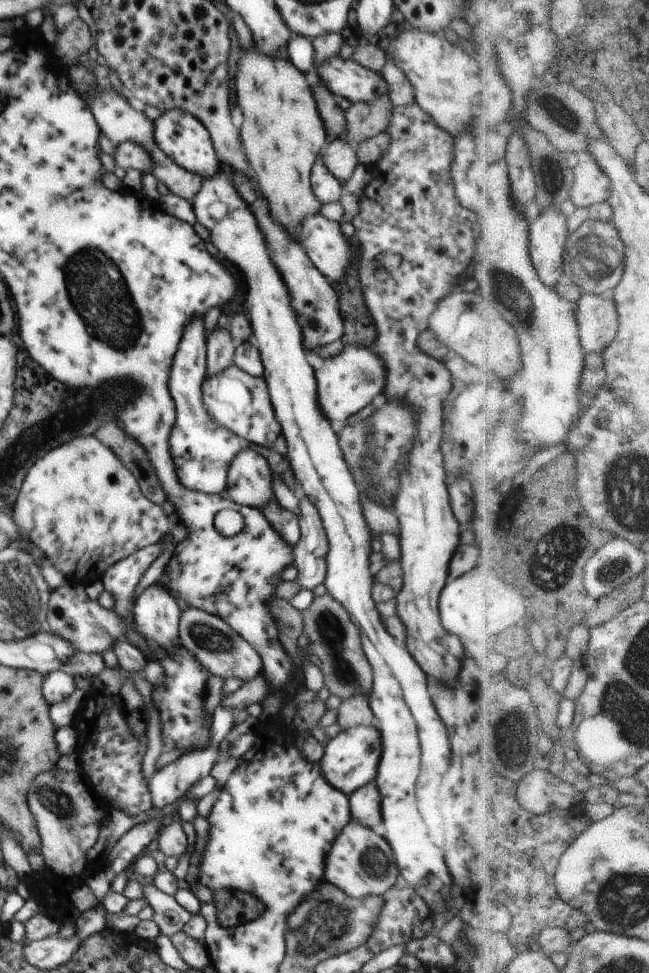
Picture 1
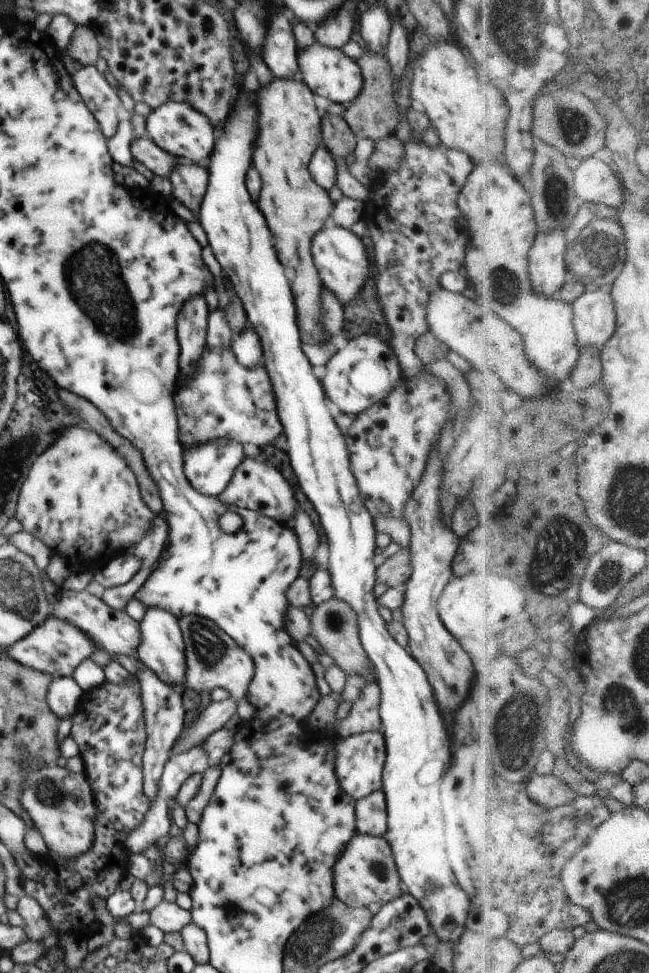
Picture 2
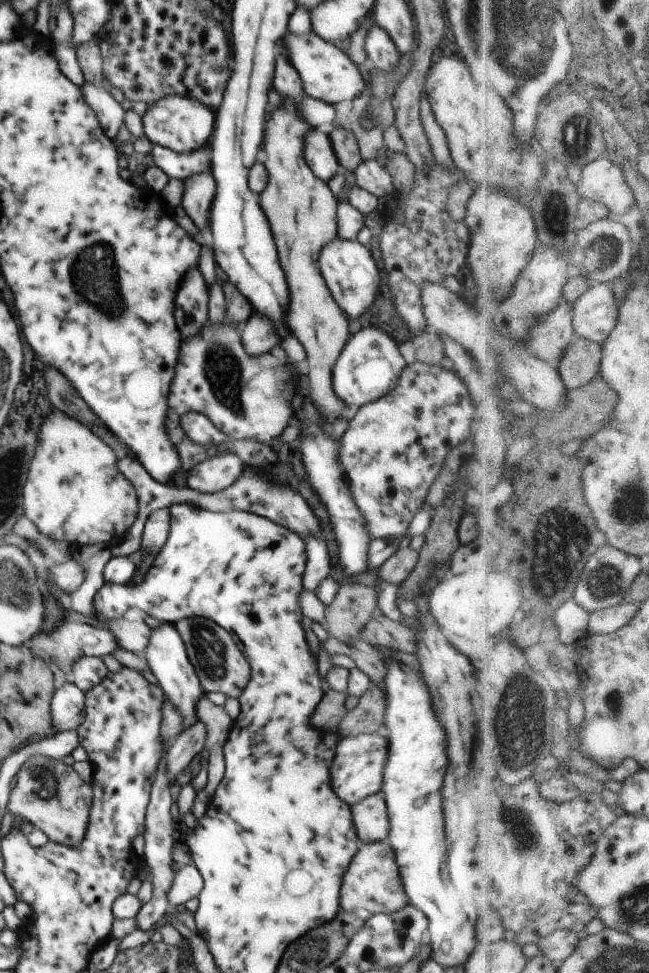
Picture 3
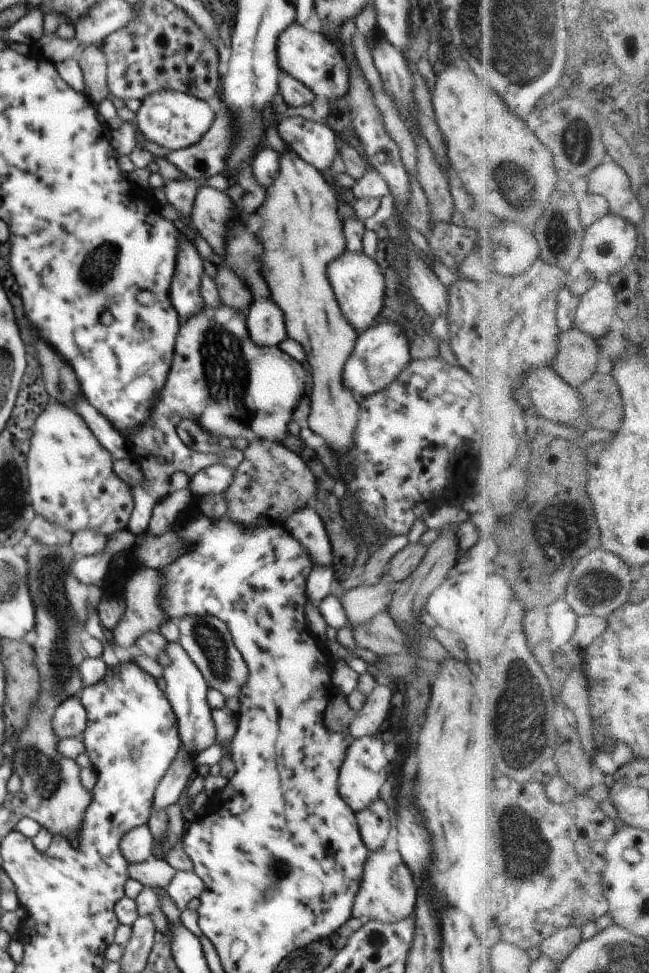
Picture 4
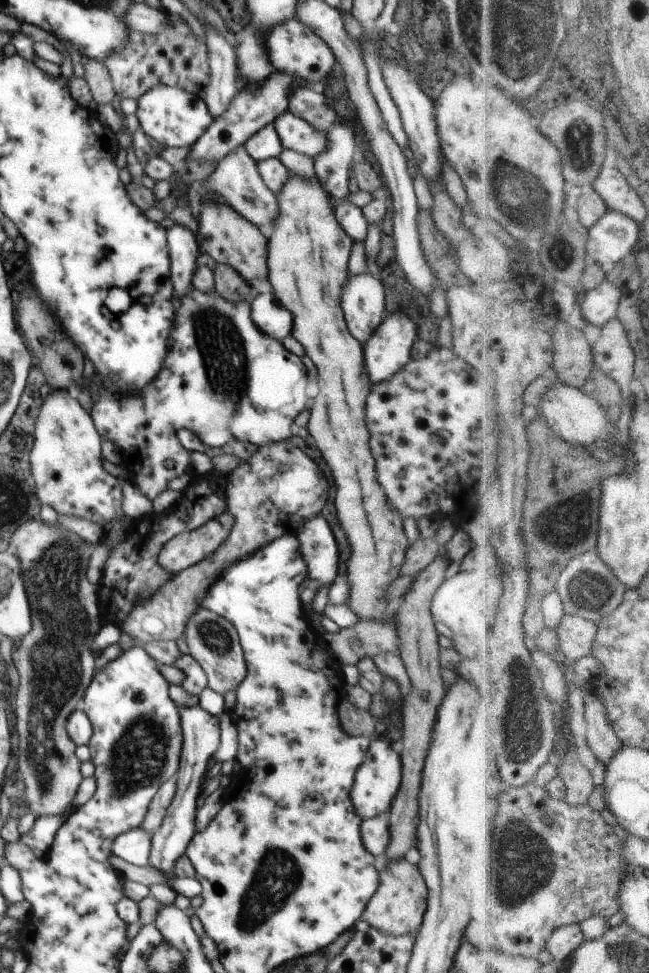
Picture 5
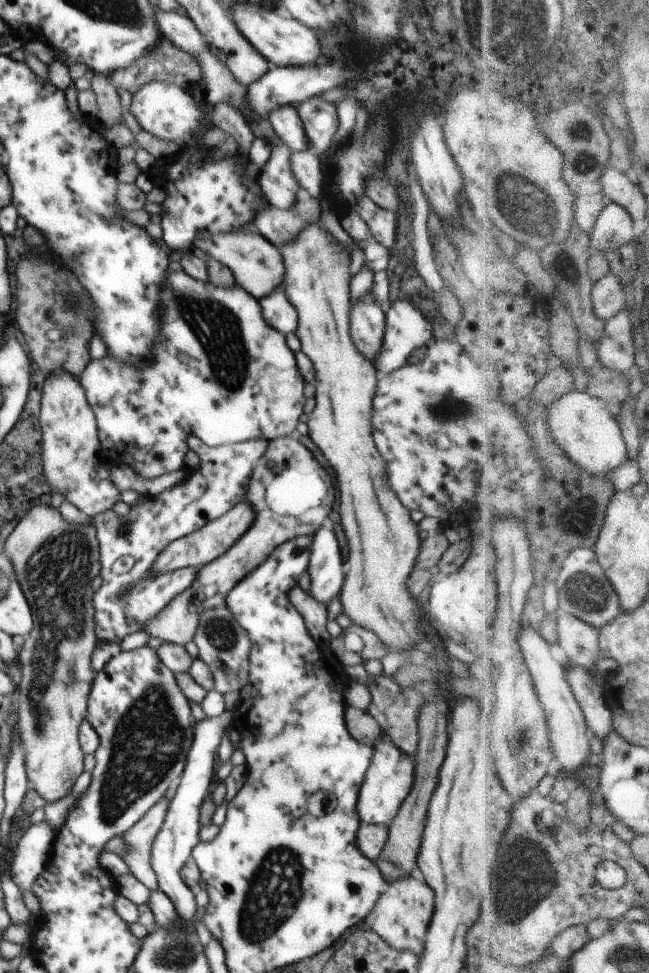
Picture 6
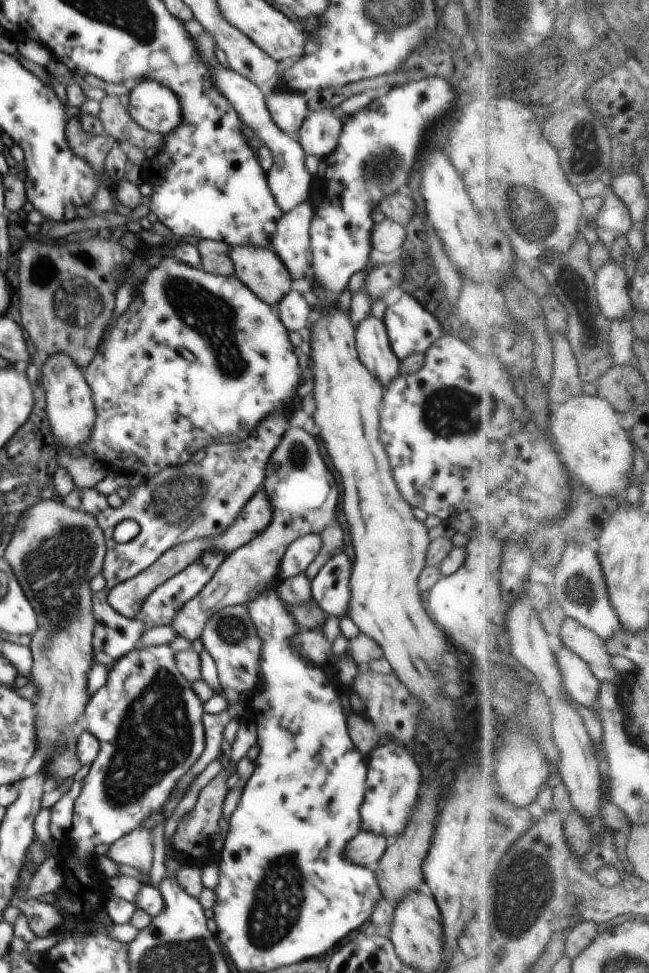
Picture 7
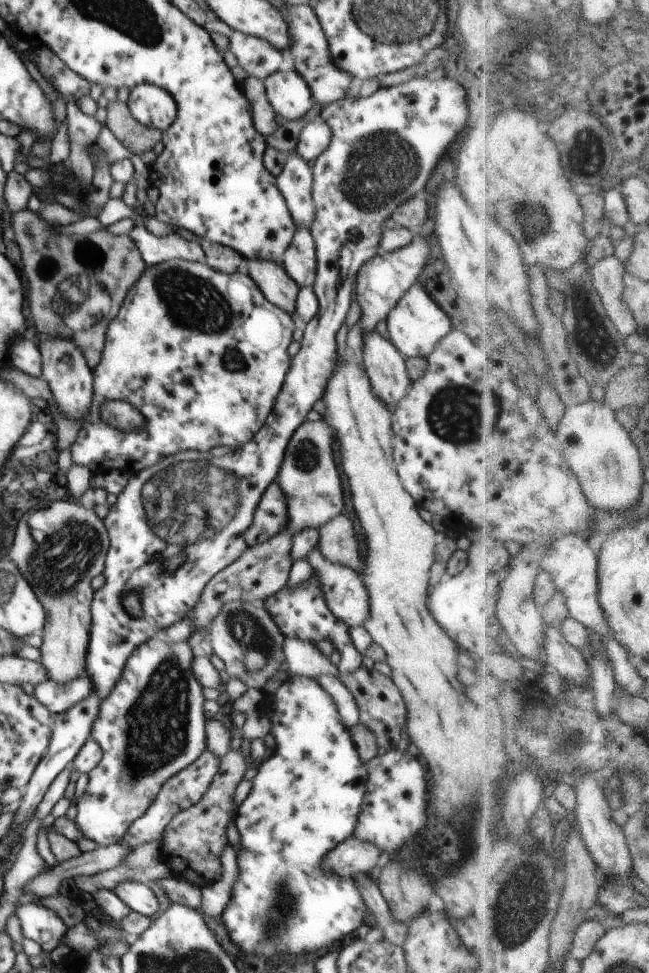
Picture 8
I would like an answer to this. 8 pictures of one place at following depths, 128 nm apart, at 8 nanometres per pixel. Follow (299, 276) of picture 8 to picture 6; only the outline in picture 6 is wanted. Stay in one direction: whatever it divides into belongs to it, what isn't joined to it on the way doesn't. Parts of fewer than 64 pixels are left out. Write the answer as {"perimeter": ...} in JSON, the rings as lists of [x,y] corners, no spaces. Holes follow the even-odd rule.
{"perimeter":[[[308,190],[298,193],[297,202],[287,209],[264,206],[252,220],[253,229],[274,246],[282,246],[292,240],[302,226],[320,222],[321,200],[309,196]]]}

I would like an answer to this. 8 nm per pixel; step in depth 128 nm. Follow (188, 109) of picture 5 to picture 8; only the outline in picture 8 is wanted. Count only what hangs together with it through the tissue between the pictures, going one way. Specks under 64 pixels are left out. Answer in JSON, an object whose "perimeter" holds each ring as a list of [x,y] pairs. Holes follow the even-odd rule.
{"perimeter":[[[152,83],[132,88],[126,103],[132,116],[148,128],[163,132],[176,120],[176,101],[169,92]]]}

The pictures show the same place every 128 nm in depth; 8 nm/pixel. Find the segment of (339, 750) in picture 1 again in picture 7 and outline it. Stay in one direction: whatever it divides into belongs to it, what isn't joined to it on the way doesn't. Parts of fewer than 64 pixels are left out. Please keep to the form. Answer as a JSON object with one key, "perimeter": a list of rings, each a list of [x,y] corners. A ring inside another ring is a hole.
{"perimeter":[[[393,740],[384,741],[383,746],[372,750],[367,763],[366,790],[359,808],[360,828],[384,838],[398,838],[408,826],[408,820],[418,806],[418,790],[422,784],[420,768],[416,765],[411,751]]]}

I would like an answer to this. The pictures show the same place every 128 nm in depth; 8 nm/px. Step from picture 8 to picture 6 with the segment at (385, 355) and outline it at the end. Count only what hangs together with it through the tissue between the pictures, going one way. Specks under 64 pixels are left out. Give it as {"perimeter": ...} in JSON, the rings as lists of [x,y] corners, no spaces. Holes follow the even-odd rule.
{"perimeter":[[[372,293],[360,298],[350,308],[350,336],[358,352],[369,361],[380,354],[385,335],[385,313]]]}

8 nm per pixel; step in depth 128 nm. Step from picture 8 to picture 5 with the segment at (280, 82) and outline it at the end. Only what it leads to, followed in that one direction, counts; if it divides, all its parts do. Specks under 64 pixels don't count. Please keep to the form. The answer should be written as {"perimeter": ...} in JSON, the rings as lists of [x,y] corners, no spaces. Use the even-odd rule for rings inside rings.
{"perimeter":[[[290,111],[283,112],[273,121],[284,149],[296,151],[308,158],[320,156],[328,146],[327,132],[316,130]]]}

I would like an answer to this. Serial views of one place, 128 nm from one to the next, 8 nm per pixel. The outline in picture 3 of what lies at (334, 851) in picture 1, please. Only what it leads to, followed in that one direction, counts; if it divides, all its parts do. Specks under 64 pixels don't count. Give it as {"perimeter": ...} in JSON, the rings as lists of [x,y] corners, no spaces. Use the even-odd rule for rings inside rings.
{"perimeter":[[[388,841],[363,843],[352,864],[348,866],[342,886],[340,886],[340,906],[345,913],[368,910],[371,914],[394,914],[410,904],[404,884],[400,878],[400,870],[396,862],[394,850]]]}

